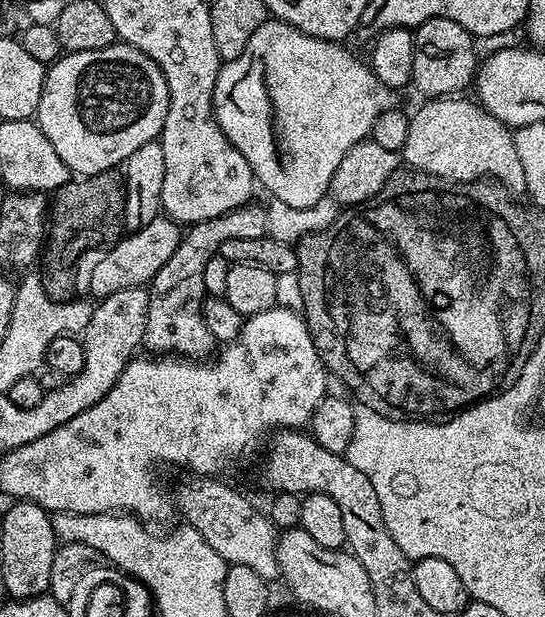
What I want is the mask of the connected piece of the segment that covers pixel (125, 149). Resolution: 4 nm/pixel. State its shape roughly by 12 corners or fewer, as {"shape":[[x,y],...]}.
{"shape":[[130,43],[62,54],[35,122],[70,172],[163,129],[167,81]]}

